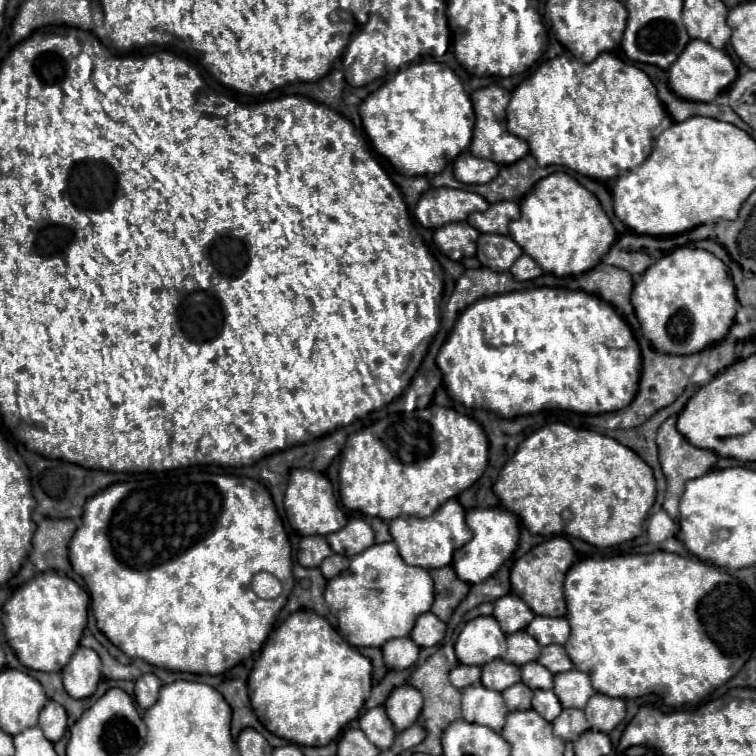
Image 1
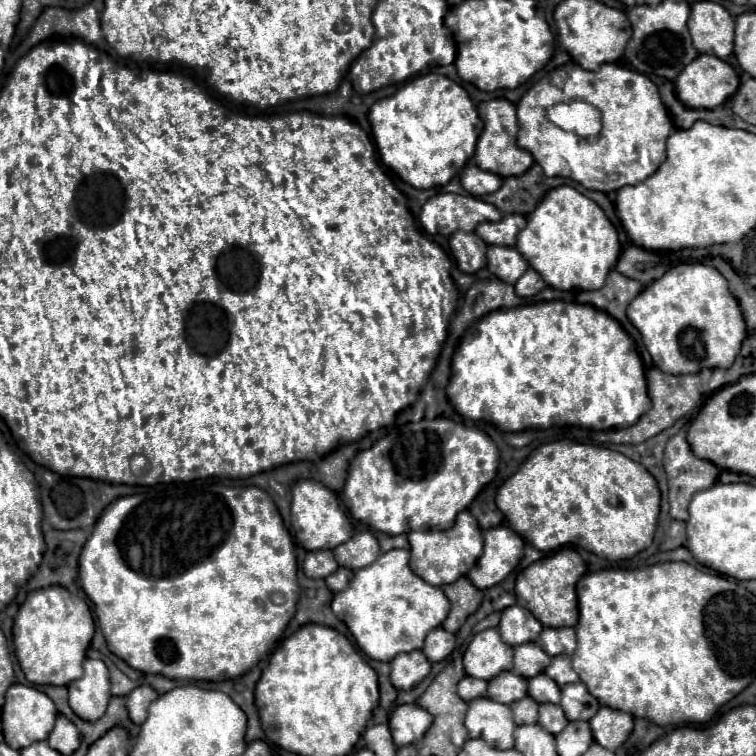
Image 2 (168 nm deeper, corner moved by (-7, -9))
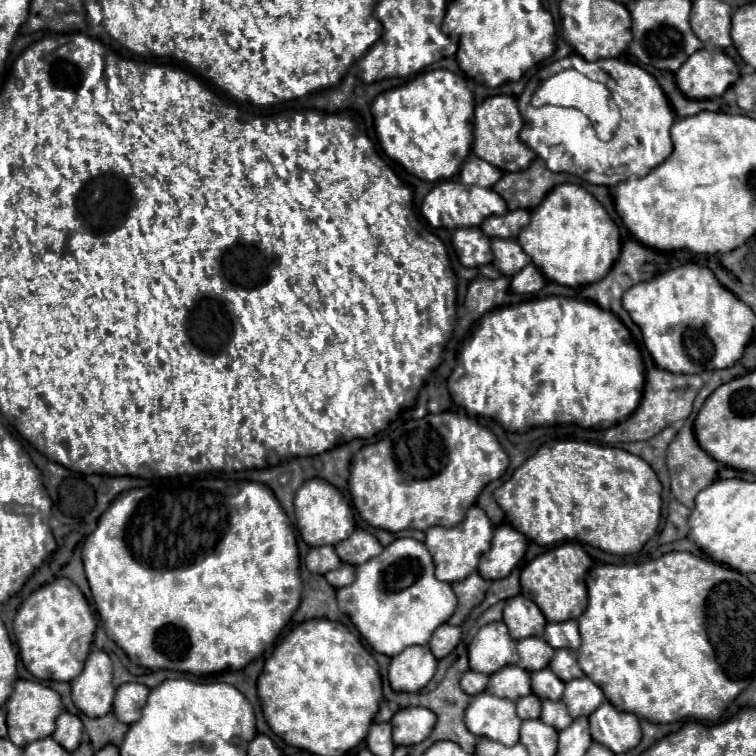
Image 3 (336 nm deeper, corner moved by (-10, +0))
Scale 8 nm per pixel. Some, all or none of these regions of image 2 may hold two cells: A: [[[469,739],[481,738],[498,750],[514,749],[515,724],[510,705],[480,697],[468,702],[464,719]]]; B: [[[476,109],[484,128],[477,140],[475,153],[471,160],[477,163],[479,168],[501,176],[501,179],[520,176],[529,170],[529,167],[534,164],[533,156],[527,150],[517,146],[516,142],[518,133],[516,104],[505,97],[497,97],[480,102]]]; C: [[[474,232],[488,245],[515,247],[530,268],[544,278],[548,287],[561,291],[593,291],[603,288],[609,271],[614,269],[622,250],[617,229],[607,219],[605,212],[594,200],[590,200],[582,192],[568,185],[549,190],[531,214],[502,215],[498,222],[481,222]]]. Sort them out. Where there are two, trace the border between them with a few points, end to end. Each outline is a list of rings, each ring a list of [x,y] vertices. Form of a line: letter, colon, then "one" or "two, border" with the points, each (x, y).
A: one
B: one
C: two, border (526, 215), (524, 227), (516, 236), (515, 246)

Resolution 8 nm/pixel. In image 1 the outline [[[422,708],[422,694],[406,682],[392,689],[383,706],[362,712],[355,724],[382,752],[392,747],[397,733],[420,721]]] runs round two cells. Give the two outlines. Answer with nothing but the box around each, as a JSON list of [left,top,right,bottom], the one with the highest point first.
[[383,682,423,733],[355,706,397,752]]

